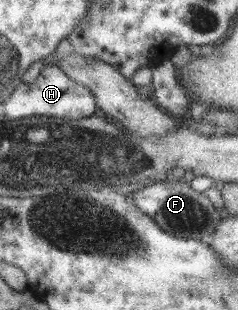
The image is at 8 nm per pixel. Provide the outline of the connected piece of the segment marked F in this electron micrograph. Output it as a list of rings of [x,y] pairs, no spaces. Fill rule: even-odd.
[[[162,179],[162,181],[150,183],[132,191],[132,200],[136,208],[152,218],[154,224],[165,233],[170,233],[173,237],[194,239],[204,244],[210,244],[213,241],[213,234],[221,220],[208,198],[203,193],[194,191],[181,179],[178,181]]]

